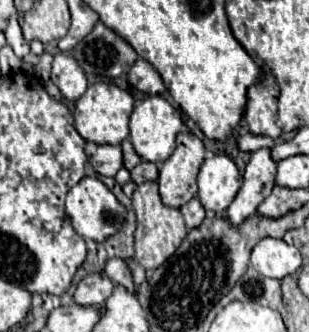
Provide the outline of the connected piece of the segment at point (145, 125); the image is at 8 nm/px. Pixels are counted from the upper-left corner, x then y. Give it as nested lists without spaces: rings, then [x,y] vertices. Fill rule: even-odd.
[[[146,96],[142,102],[136,104],[132,116],[130,116],[130,142],[136,150],[136,154],[154,164],[162,164],[170,158],[170,154],[176,148],[176,134],[182,130],[182,120],[178,110],[162,96]]]

